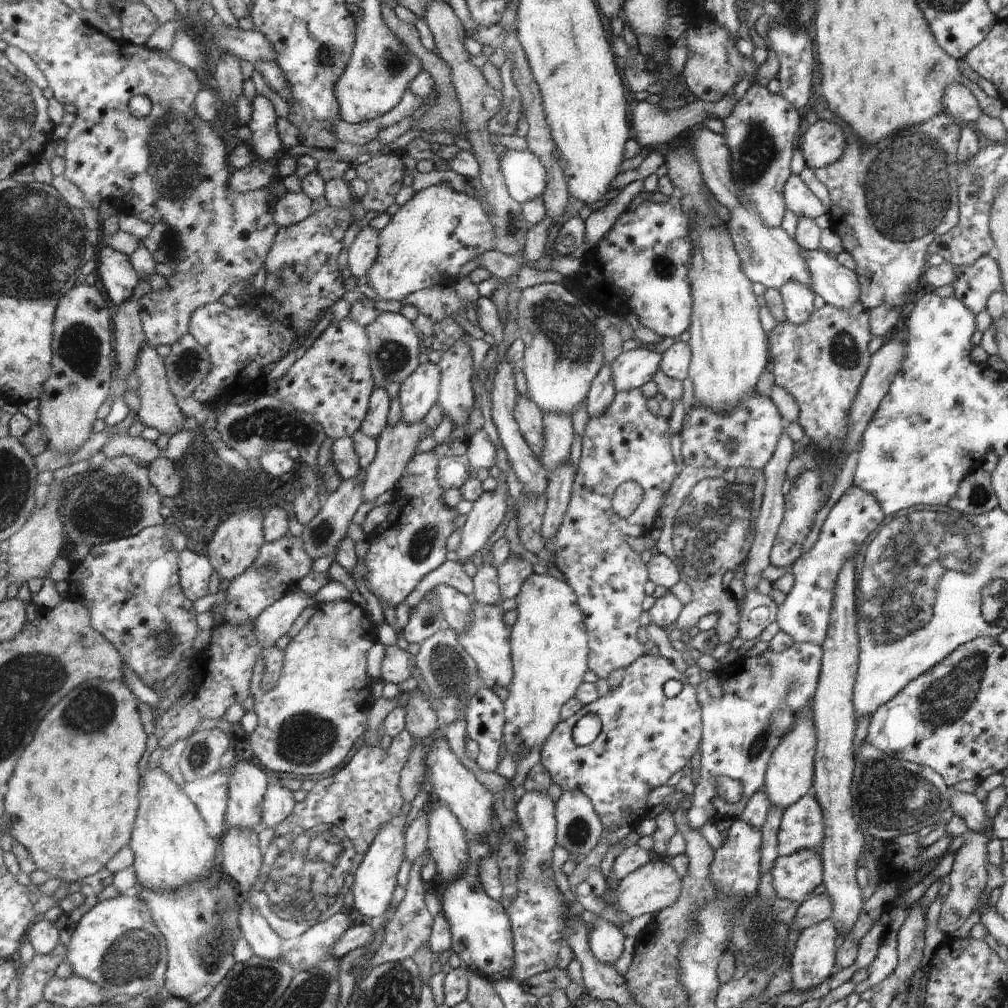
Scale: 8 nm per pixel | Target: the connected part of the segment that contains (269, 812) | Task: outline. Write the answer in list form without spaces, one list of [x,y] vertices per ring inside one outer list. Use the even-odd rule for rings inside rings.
[[[272,780],[265,796],[265,815],[263,816],[262,829],[276,827],[288,820],[294,814],[296,805],[299,803],[294,798],[294,791],[286,785]]]

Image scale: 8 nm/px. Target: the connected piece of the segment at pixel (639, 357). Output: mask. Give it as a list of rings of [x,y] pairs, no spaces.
[[[647,347],[625,350],[613,364],[613,375],[618,391],[631,391],[654,381],[661,371],[664,354]]]

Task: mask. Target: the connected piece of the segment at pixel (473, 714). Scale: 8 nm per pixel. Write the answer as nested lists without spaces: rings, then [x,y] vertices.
[[[480,689],[469,702],[469,738],[481,744],[476,762],[487,773],[496,773],[504,758],[507,708],[493,689]]]

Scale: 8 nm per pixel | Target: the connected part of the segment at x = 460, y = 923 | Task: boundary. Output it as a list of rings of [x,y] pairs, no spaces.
[[[489,836],[471,844],[471,864],[449,889],[441,889],[444,896],[445,915],[453,928],[453,950],[462,958],[465,966],[478,974],[488,977],[493,983],[514,978],[516,970],[517,944],[513,931],[513,921],[505,906],[492,898],[481,884],[480,873],[473,868],[474,863],[495,856],[491,850]]]

